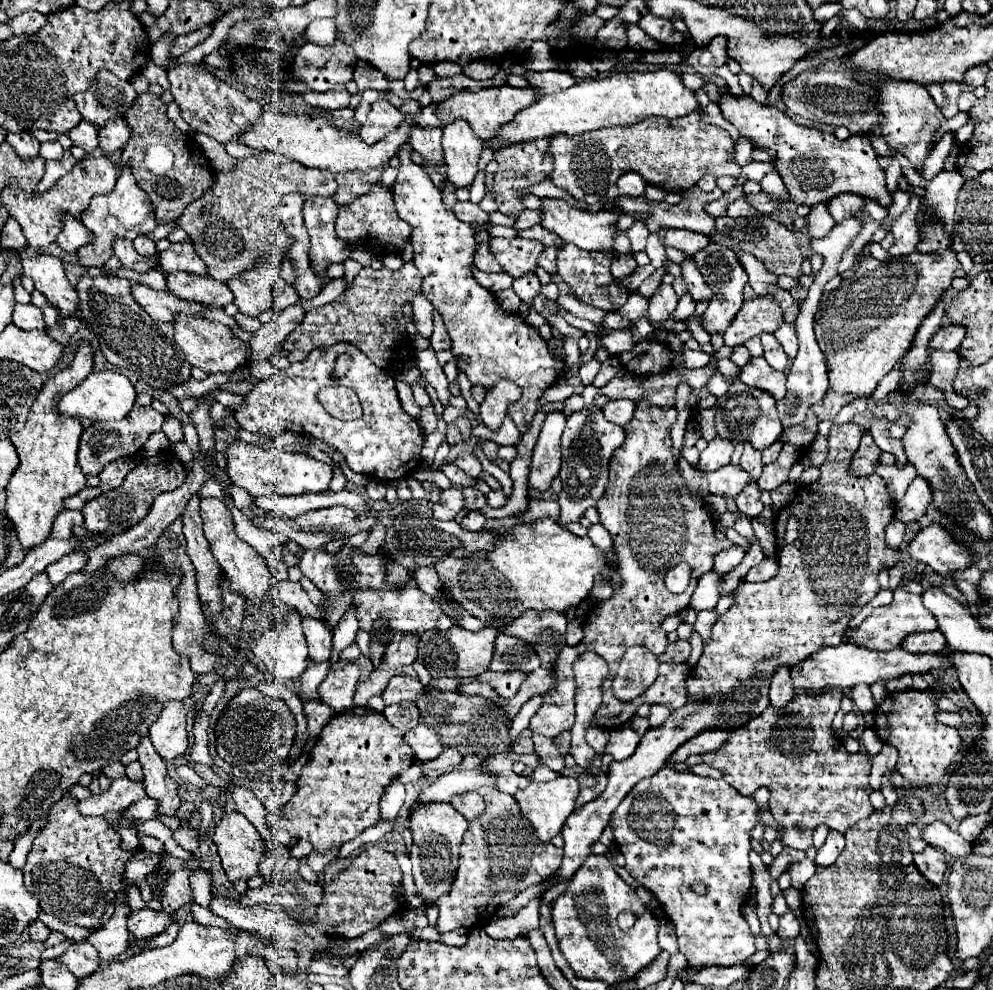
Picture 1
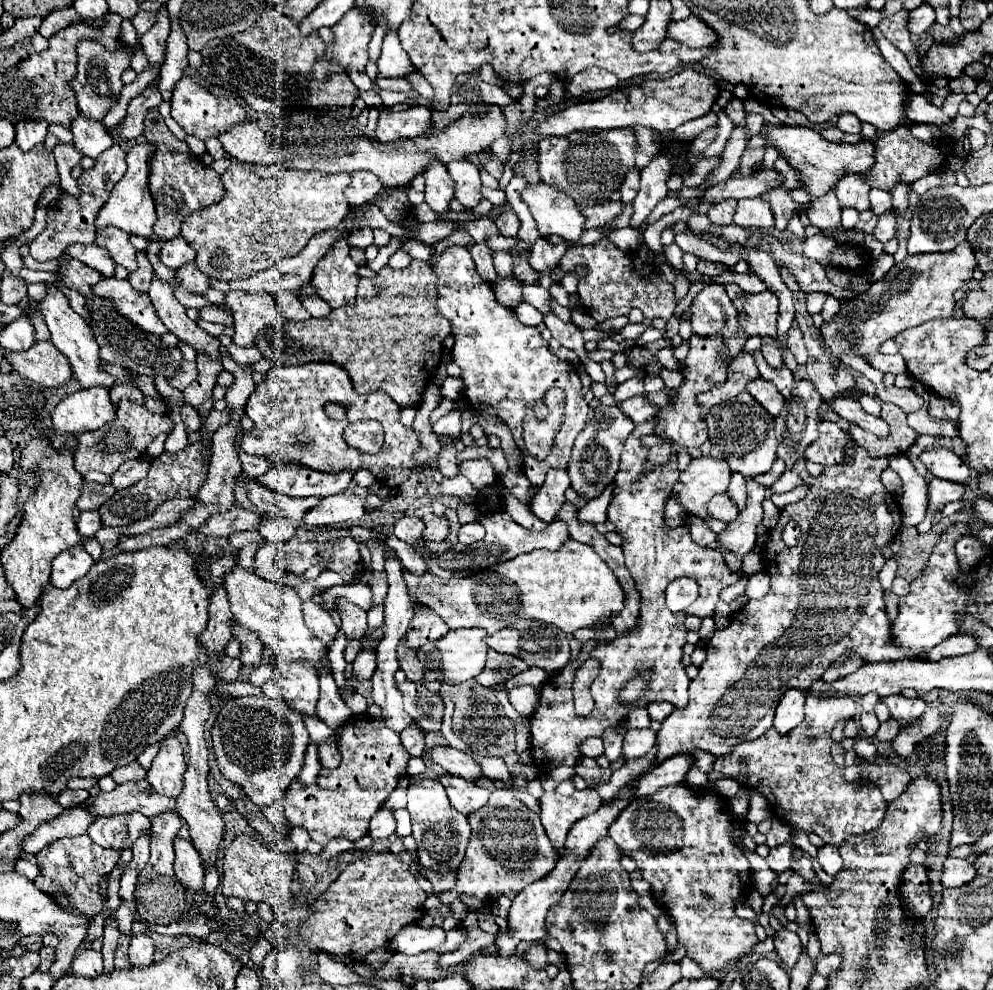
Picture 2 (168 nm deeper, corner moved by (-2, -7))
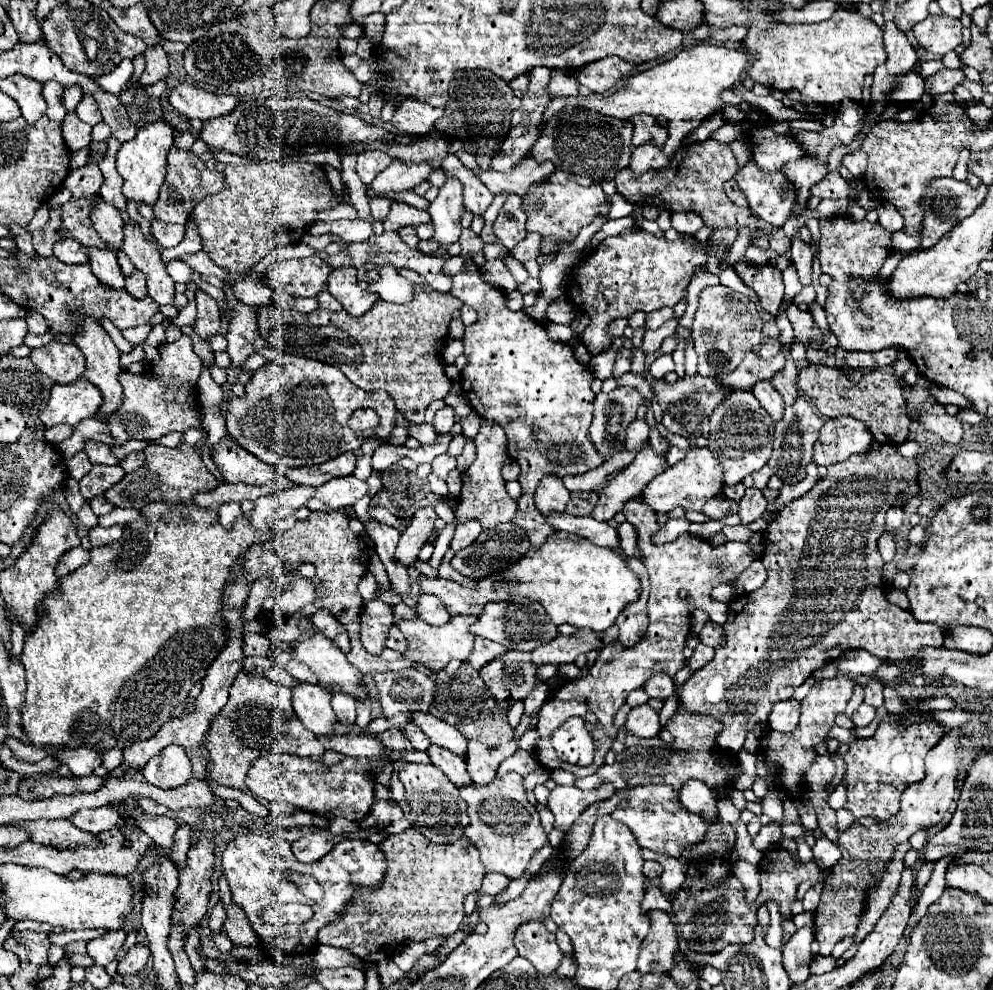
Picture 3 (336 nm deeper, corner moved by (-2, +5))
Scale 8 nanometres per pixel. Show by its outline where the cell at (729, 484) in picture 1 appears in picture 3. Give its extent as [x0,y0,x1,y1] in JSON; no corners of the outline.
[702,498,730,520]

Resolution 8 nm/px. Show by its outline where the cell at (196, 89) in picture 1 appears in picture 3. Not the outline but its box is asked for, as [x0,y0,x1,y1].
[170,84,238,120]

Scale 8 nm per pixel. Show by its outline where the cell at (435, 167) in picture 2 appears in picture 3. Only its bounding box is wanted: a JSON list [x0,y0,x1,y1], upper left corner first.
[428,178,462,244]

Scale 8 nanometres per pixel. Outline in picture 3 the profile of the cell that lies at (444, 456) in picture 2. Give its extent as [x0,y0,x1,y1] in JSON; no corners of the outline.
[408,424,438,444]

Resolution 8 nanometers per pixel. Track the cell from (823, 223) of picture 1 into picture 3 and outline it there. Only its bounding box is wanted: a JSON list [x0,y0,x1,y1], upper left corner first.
[812,174,848,200]

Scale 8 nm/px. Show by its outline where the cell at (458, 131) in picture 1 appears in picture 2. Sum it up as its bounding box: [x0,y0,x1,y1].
[446,158,482,208]

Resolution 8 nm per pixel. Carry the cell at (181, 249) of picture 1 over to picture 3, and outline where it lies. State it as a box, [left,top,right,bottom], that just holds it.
[150,220,184,248]

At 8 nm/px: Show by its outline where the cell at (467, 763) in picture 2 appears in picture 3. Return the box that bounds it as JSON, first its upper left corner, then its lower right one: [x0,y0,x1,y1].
[466,740,520,784]

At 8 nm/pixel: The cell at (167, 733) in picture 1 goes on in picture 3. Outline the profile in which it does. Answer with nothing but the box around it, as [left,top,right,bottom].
[142,746,192,790]

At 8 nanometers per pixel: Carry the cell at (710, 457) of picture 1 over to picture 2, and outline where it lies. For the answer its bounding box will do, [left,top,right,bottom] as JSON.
[674,456,730,516]

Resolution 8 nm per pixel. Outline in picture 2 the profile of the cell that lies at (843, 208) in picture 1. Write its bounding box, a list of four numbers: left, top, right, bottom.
[836,174,870,210]

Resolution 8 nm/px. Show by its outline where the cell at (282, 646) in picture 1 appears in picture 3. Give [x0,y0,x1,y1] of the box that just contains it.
[292,684,338,736]

